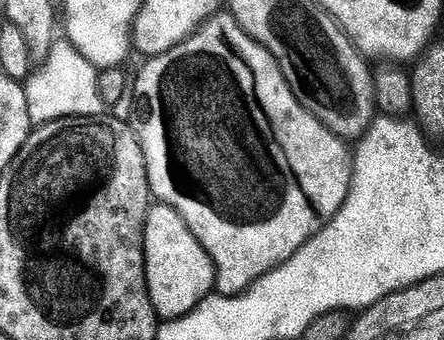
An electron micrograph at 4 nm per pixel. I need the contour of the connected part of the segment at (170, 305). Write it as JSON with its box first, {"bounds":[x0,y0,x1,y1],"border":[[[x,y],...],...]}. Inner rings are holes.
{"bounds":[143,204,217,322],"border":[[[152,204],[143,228],[143,254],[147,260],[147,290],[156,313],[164,322],[193,312],[216,288],[217,274],[210,255],[173,207]]]}

